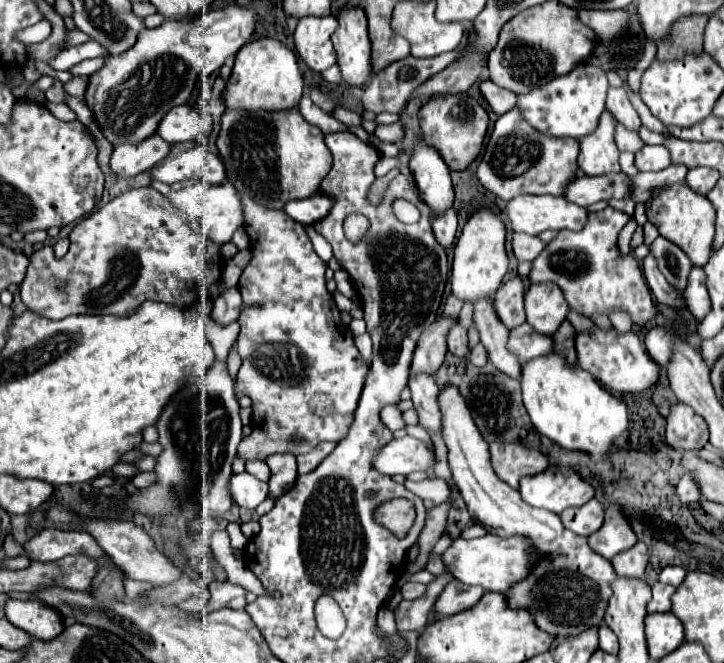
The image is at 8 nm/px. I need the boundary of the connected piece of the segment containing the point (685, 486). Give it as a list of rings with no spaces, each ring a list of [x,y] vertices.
[[[688,474],[682,476],[682,480],[678,482],[678,486],[676,486],[676,496],[678,496],[678,500],[680,500],[682,504],[688,504],[688,506],[692,506],[694,502],[700,500],[698,486],[696,486],[694,480],[690,480]]]

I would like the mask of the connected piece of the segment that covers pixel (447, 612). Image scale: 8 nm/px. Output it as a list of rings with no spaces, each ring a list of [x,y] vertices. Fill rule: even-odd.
[[[450,580],[446,584],[446,588],[442,590],[442,594],[438,596],[436,604],[434,604],[434,614],[436,616],[452,616],[458,612],[468,610],[470,606],[474,606],[484,594],[484,588],[480,586],[466,586],[458,580]]]

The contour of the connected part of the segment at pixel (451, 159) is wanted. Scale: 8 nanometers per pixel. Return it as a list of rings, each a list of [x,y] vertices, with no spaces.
[[[466,94],[458,96],[432,96],[418,112],[420,118],[420,130],[424,134],[424,140],[438,148],[440,156],[448,164],[450,170],[464,170],[468,164],[480,154],[484,136],[488,130],[488,112],[482,108],[482,104],[474,98],[468,98]]]

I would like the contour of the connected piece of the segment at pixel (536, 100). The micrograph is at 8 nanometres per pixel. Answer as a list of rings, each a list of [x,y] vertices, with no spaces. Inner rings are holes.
[[[584,64],[584,66],[576,66],[566,76],[556,76],[542,88],[518,96],[518,110],[534,130],[546,136],[580,140],[582,136],[588,136],[596,130],[598,118],[604,112],[606,92],[608,92],[606,72],[598,66]]]

